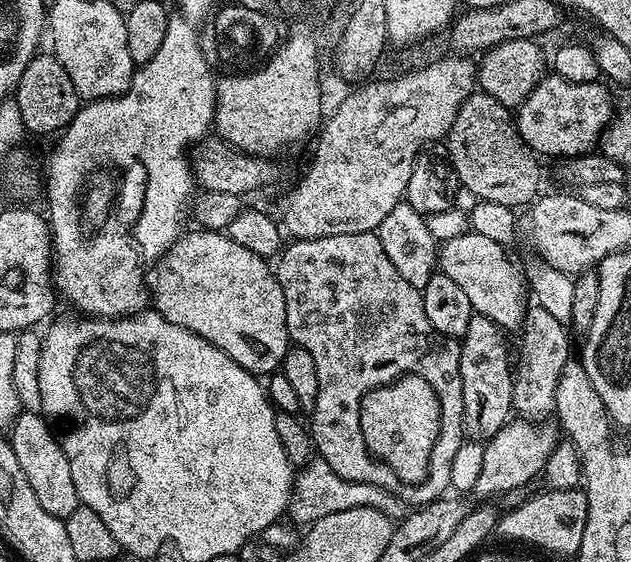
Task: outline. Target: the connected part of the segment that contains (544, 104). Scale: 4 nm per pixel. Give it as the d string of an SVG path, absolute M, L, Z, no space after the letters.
M555 74L545 75L515 113L518 130L532 151L541 157L589 155L599 145L610 119L610 100L608 104L608 92L602 85L575 84Z

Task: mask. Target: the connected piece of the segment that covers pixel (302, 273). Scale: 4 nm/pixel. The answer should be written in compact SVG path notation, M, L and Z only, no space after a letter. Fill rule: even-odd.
M376 232L330 234L330 238L293 239L291 243L289 248L287 245L279 253L274 271L279 283L284 280L281 284L282 294L288 292L286 308L296 308L296 312L292 312L296 320L292 320L291 332L296 332L296 336L304 340L300 347L312 344L310 358L314 358L314 366L318 366L318 402L310 410L310 431L319 459L328 463L334 474L350 482L370 482L370 486L382 486L382 490L394 494L408 506L423 506L441 499L450 488L450 466L454 463L454 454L458 454L458 446L466 436L462 410L460 340L434 330L430 318L426 318L421 289L410 286L410 282L406 282L406 278L402 278L402 274L394 270L390 258L386 258L386 250L382 250L382 242ZM336 300L348 300L344 316L348 316L348 320L352 320L352 324L356 324L360 332L348 332L348 336L344 336L344 344L320 344L320 328L332 328L332 316L340 316L340 304L336 304ZM408 378L422 380L430 388L434 398L444 402L444 424L440 442L434 450L430 480L424 484L420 494L408 492L408 497L404 499L402 492L398 494L398 490L392 488L392 474L386 468L374 464L370 458L366 458L356 420L356 398L360 396L360 390L380 392L404 384L404 380Z

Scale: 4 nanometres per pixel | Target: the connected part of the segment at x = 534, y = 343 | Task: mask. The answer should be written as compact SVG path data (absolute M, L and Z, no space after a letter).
M532 306L527 309L522 325L524 337L520 340L520 360L514 364L512 381L512 407L517 417L533 422L543 421L543 416L551 417L556 410L558 378L570 359L568 353L569 331L566 325L558 322L554 314Z

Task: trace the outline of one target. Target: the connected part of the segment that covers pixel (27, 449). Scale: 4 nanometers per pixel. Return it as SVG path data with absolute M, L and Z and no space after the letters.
M21 411L16 421L10 425L10 439L14 454L23 472L26 473L26 479L34 489L39 504L48 513L65 521L82 505L78 498L78 490L74 486L74 477L70 474L70 462L64 453L63 443L52 433L52 428L47 423L51 424L39 411Z

